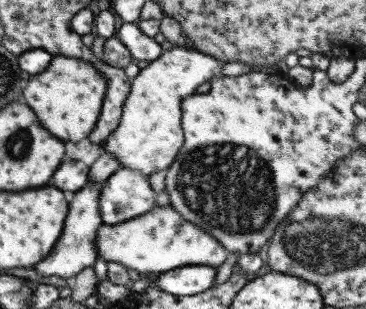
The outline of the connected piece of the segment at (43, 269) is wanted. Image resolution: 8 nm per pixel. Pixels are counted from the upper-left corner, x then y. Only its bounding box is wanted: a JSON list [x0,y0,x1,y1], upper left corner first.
[30,180,103,282]

